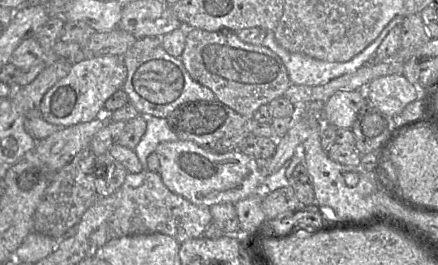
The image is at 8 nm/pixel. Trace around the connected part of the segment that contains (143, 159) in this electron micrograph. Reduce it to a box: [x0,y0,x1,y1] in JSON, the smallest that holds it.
[135,116,179,170]

